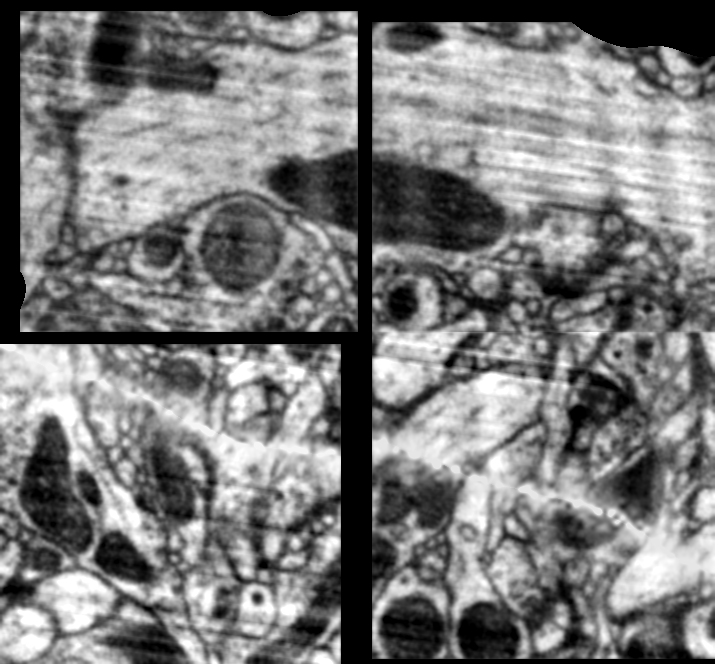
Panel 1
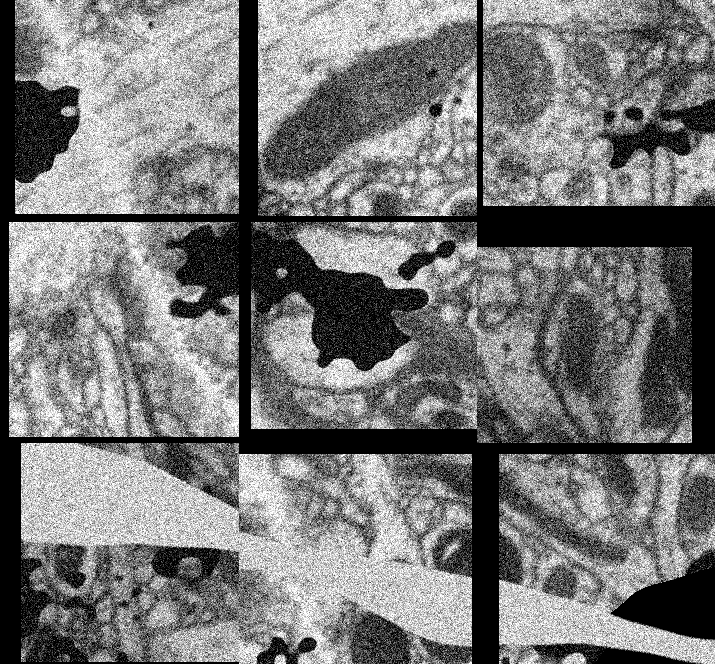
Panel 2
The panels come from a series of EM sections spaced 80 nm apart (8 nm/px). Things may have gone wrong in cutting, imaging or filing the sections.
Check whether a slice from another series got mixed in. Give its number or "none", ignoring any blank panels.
none

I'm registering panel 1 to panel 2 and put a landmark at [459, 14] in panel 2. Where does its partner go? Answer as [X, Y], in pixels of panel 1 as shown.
[275, 153]

